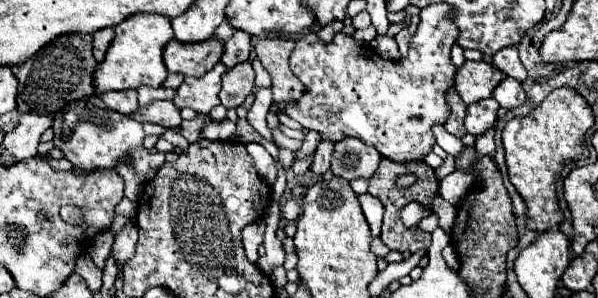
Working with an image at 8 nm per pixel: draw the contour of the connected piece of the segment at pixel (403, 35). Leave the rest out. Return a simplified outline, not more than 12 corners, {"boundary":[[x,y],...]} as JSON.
{"boundary":[[411,16],[409,28],[395,36],[401,56],[407,56],[409,40],[417,30],[419,16]]}

